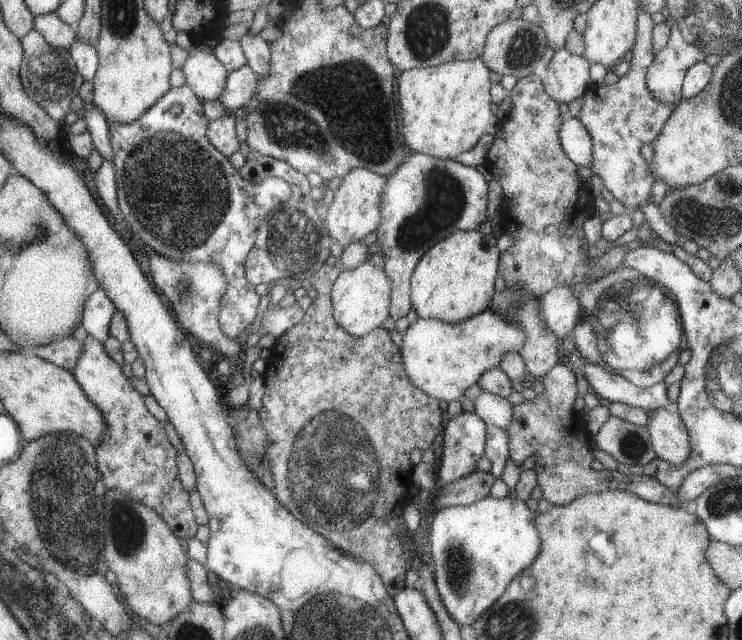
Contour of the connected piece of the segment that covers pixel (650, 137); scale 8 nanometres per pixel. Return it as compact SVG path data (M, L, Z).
M641 11L638 16L638 38L630 48L632 58L629 60L627 72L613 84L595 85L593 91L584 94L584 102L577 117L587 129L592 140L590 168L592 174L601 178L603 186L609 190L615 200L624 206L625 212L633 212L649 201L649 190L653 184L650 166L639 156L639 150L644 144L651 144L662 132L673 105L658 103L646 87L646 74L654 60L651 53L651 30L653 20L647 11Z

